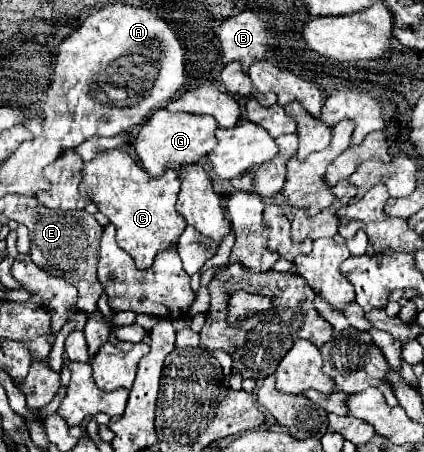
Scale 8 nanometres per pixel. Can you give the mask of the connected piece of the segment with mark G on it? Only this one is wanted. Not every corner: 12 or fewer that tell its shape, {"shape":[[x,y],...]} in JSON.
{"shape":[[159,108],[133,146],[161,176],[217,146],[213,116]]}

